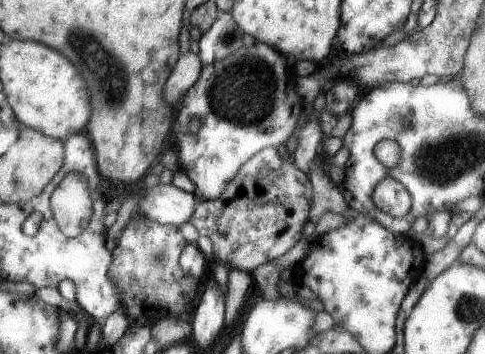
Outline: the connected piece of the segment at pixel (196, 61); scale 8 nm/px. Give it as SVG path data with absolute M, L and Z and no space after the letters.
M192 51L183 54L177 61L177 69L173 69L173 75L169 77L164 87L165 98L171 105L178 105L189 89L196 84L201 76L203 63L201 57Z

